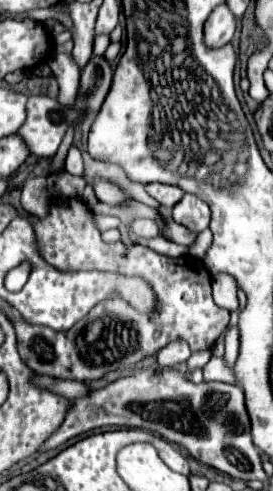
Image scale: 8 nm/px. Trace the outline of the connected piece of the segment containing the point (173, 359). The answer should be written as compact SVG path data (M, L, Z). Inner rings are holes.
M173 342L169 346L165 346L163 350L159 350L157 354L157 364L161 368L175 368L181 362L187 362L187 358L191 356L189 346L185 346L185 342Z

